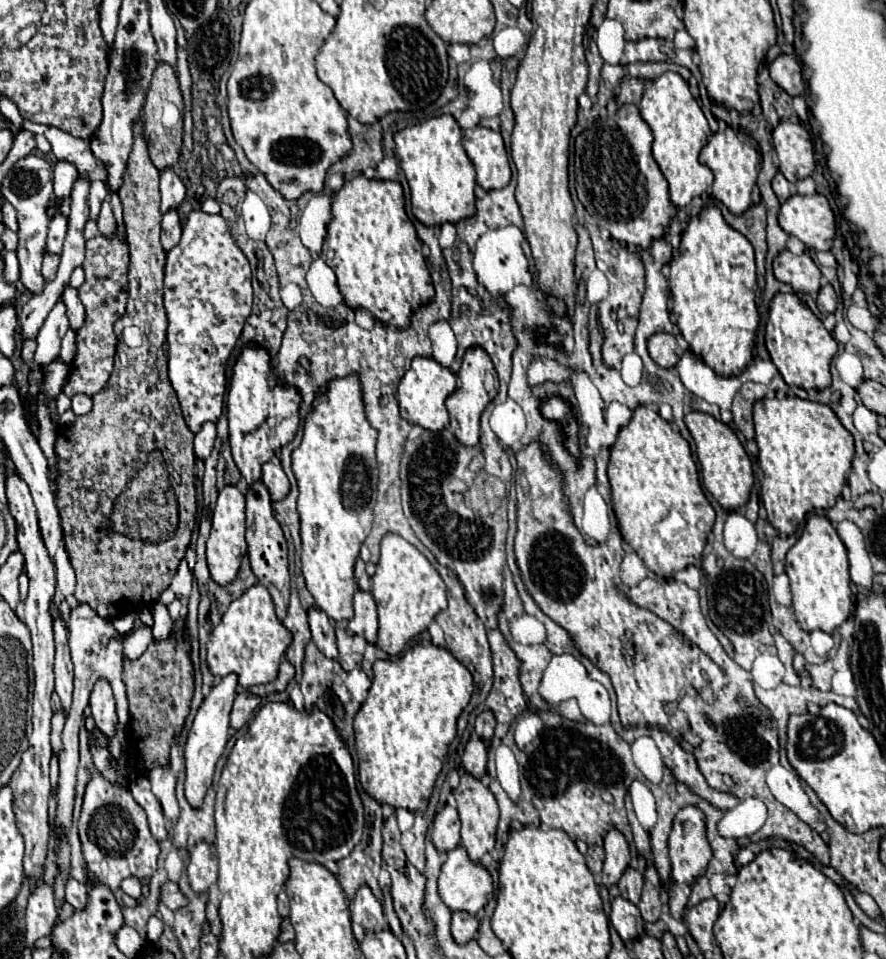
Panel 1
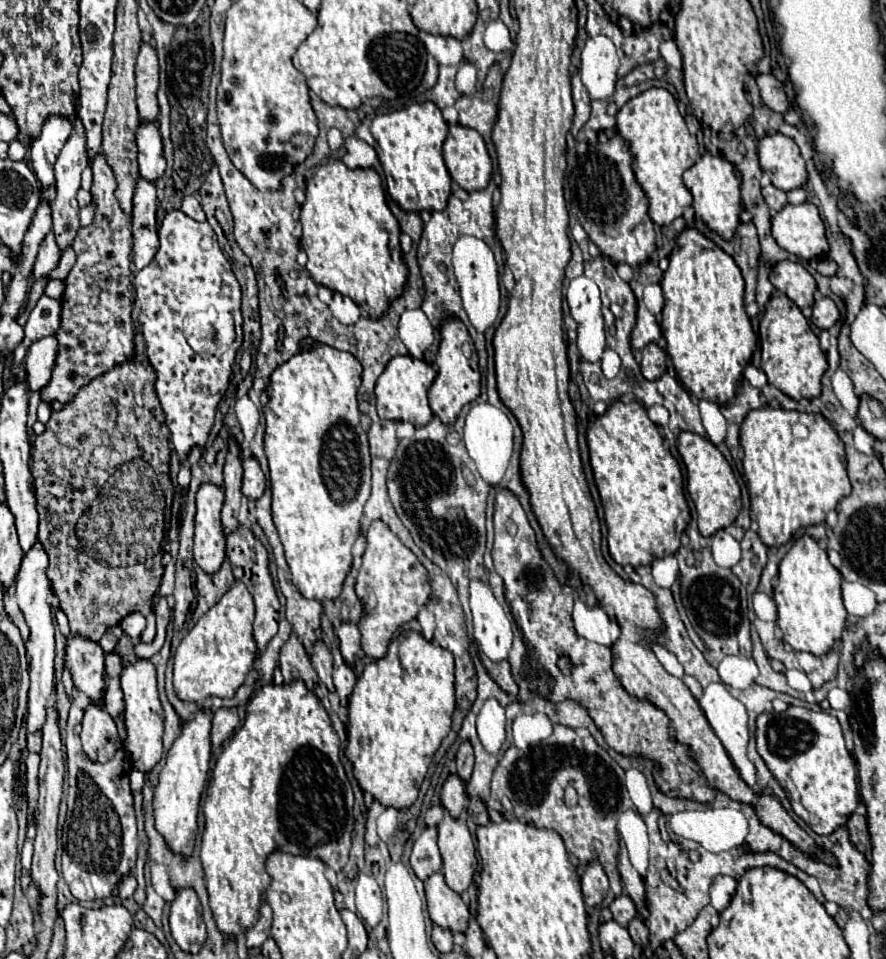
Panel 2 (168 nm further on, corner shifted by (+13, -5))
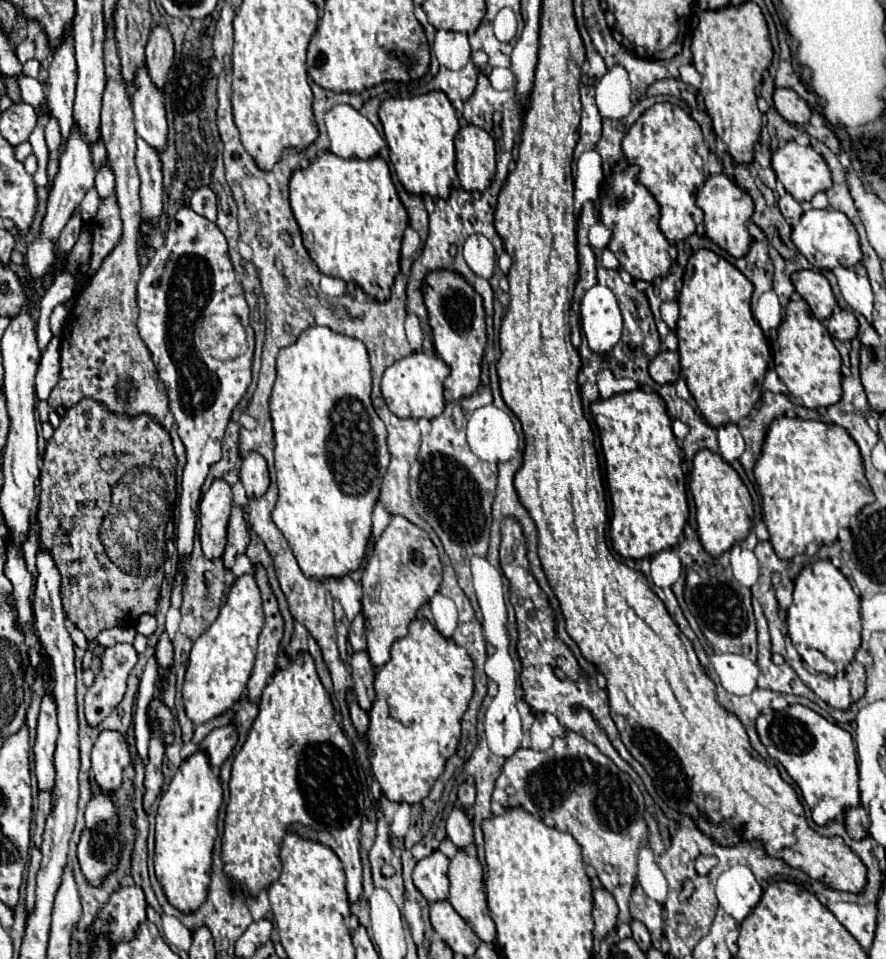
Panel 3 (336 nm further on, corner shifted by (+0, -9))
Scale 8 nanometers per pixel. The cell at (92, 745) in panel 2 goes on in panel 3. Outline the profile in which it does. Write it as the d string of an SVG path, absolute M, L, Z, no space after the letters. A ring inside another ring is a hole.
M103 731L95 741L91 755L91 771L101 791L117 791L121 787L123 769L131 765L131 749L127 739L117 731Z

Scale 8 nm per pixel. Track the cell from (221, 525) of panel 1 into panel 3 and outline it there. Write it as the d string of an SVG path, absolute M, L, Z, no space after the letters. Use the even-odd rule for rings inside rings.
M215 479L199 503L199 539L207 559L223 555L227 541L227 523L231 513L231 487L223 479Z

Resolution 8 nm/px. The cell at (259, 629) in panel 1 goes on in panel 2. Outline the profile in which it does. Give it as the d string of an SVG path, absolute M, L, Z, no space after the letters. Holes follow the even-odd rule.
M244 583L236 585L192 627L174 657L174 685L182 701L200 703L212 695L230 699L254 667L258 645L252 635L254 599Z

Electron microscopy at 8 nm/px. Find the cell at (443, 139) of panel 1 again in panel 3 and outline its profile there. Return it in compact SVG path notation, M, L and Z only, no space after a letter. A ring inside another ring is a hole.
M429 91L425 95L413 95L413 97L405 97L405 99L393 99L391 97L391 99L381 103L379 119L383 123L385 139L387 139L387 145L391 149L391 163L393 163L395 173L397 173L399 181L403 183L403 187L415 195L429 193L433 199L435 197L447 199L451 185L457 177L455 175L453 139L459 131L459 117L457 117L457 111L453 109L451 101L447 99L447 95L443 91Z

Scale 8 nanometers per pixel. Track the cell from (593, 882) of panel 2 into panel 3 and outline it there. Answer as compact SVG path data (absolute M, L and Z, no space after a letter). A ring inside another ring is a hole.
M603 887L593 893L593 919L595 919L595 929L593 929L595 939L603 939L607 933L615 929L617 903L613 895L607 893Z

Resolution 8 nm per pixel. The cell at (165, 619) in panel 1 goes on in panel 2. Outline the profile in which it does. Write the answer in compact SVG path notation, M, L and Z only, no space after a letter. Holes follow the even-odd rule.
M138 659L124 667L122 671L122 691L126 701L126 749L132 767L146 773L150 771L162 757L162 719L160 719L160 699L156 687L156 665L150 659Z

